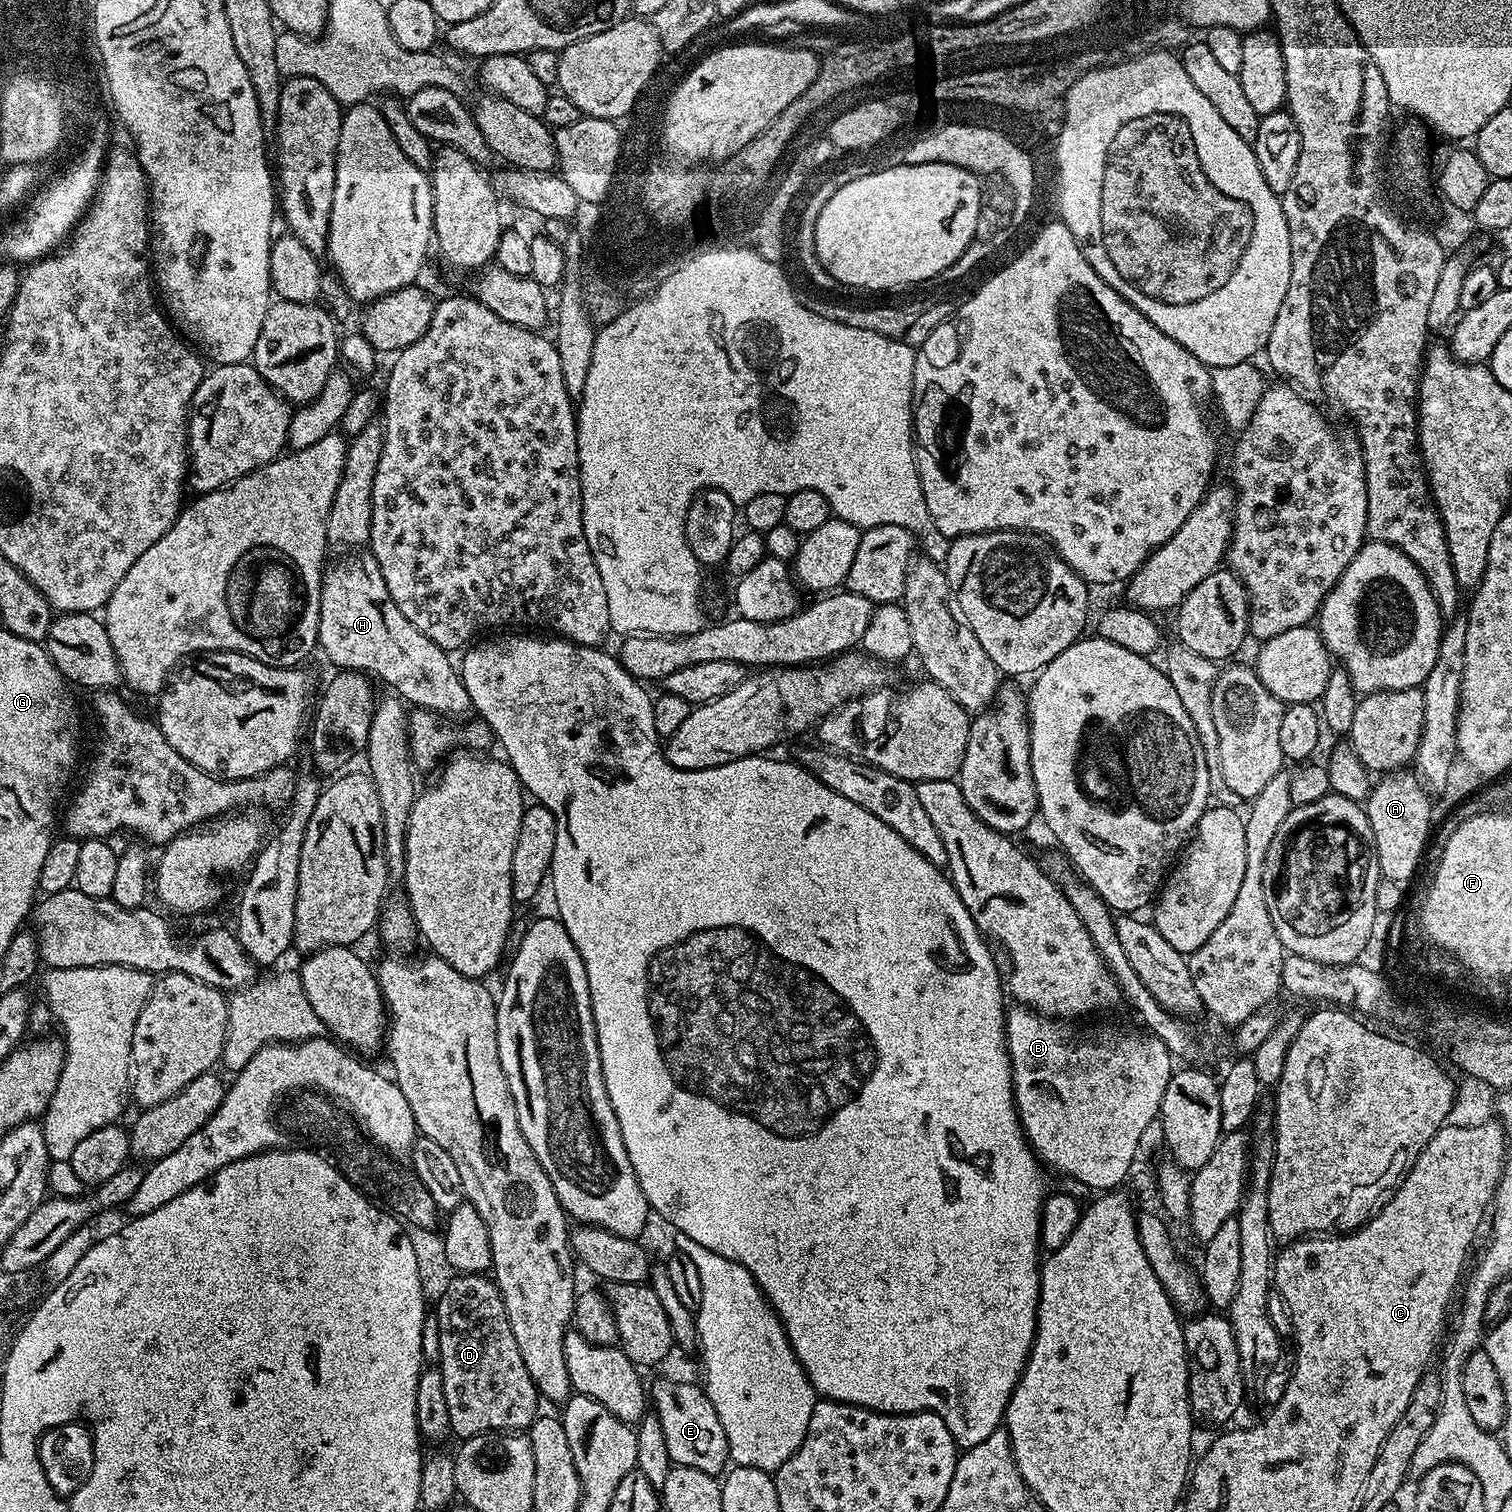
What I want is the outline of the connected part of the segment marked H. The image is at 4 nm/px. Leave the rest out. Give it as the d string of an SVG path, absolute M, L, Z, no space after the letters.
M360 550L345 556L348 557L337 564L329 563L320 579L319 651L324 651L324 656L333 664L333 669L362 672L371 674L377 681L385 680L393 688L389 689L401 701L409 705L412 703L413 709L425 708L428 712L438 712L445 718L467 717L473 711L472 698L454 660L452 664L453 657L430 642L430 638L426 638L426 634L422 634L422 630L418 630L418 626L414 626L414 622L410 622L410 618L406 618L398 606L394 606L394 598L390 598L390 590L386 590L386 578L382 578L382 570L371 551Z

